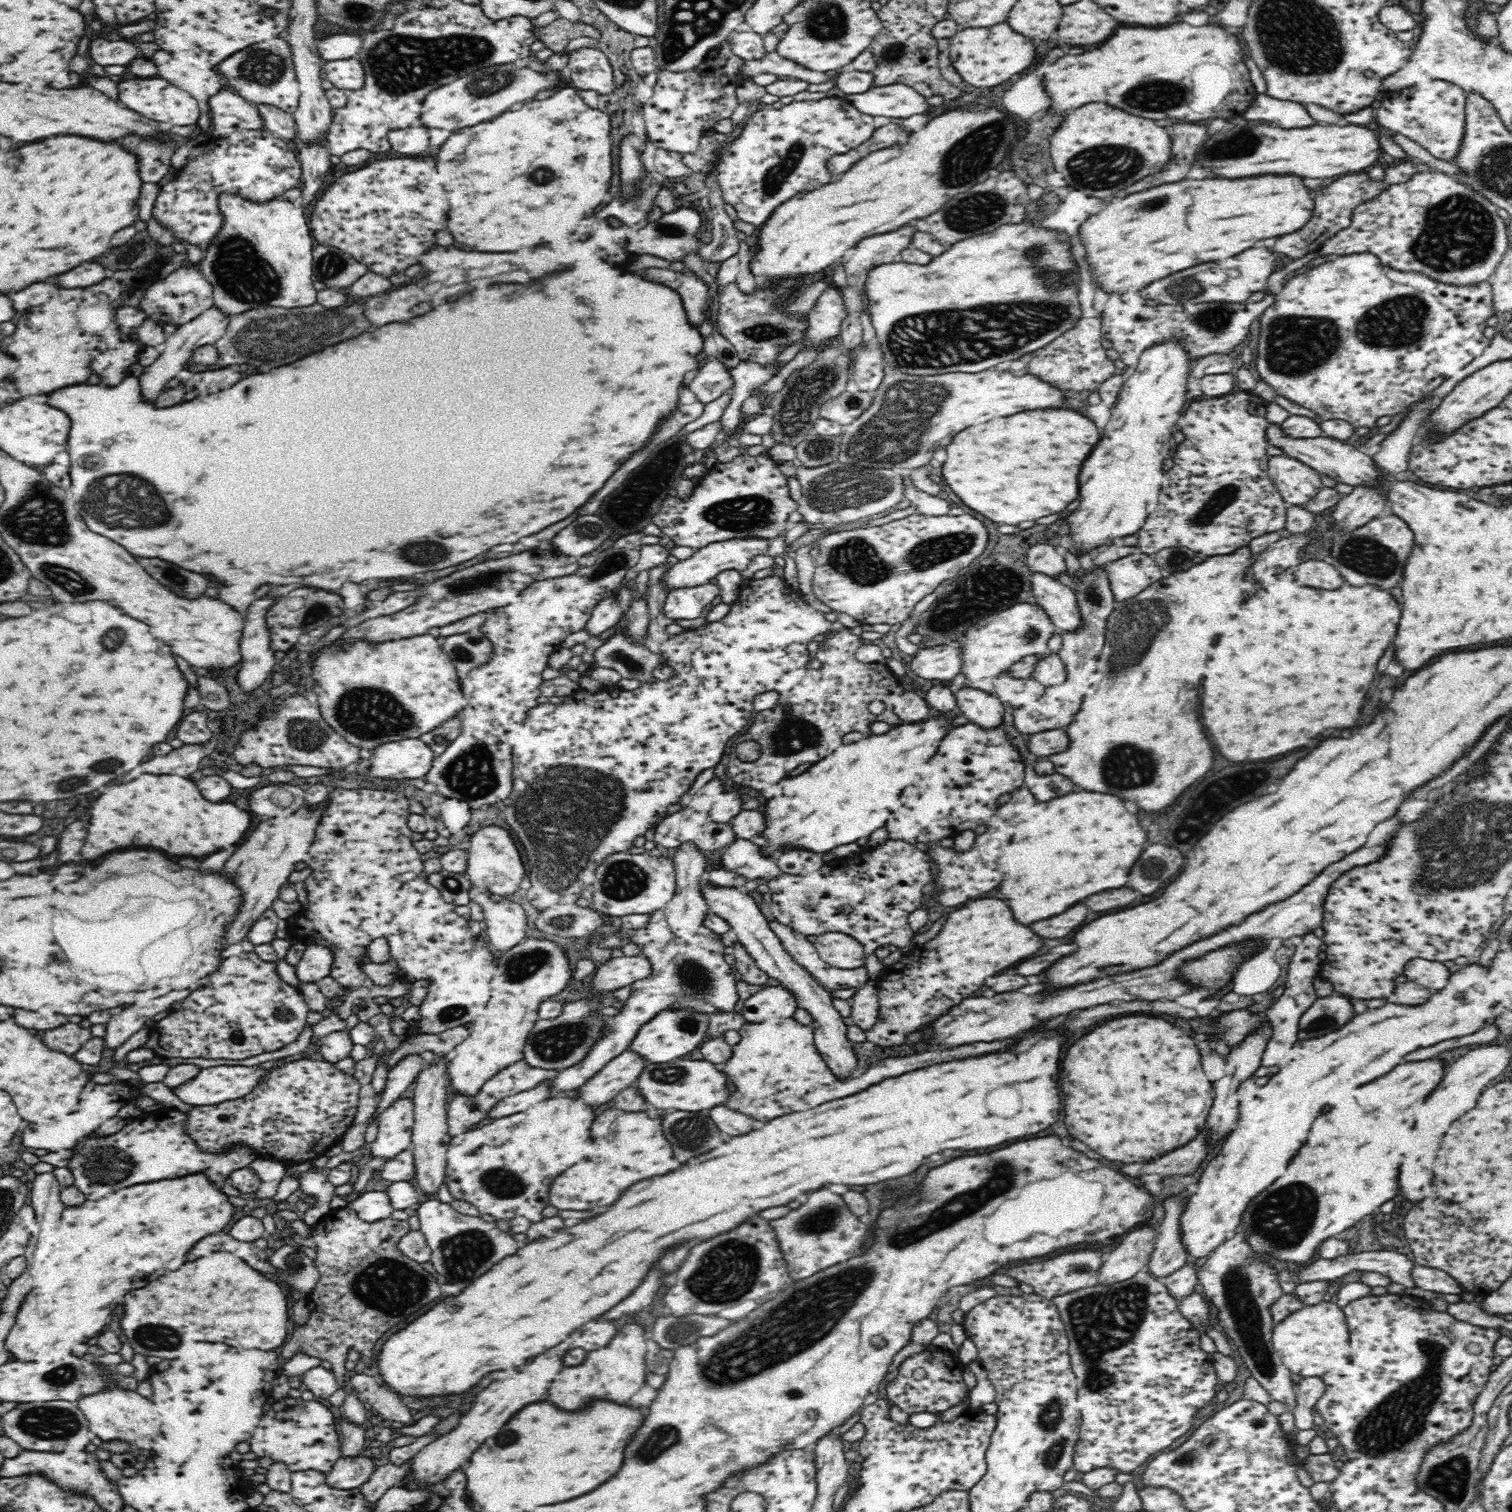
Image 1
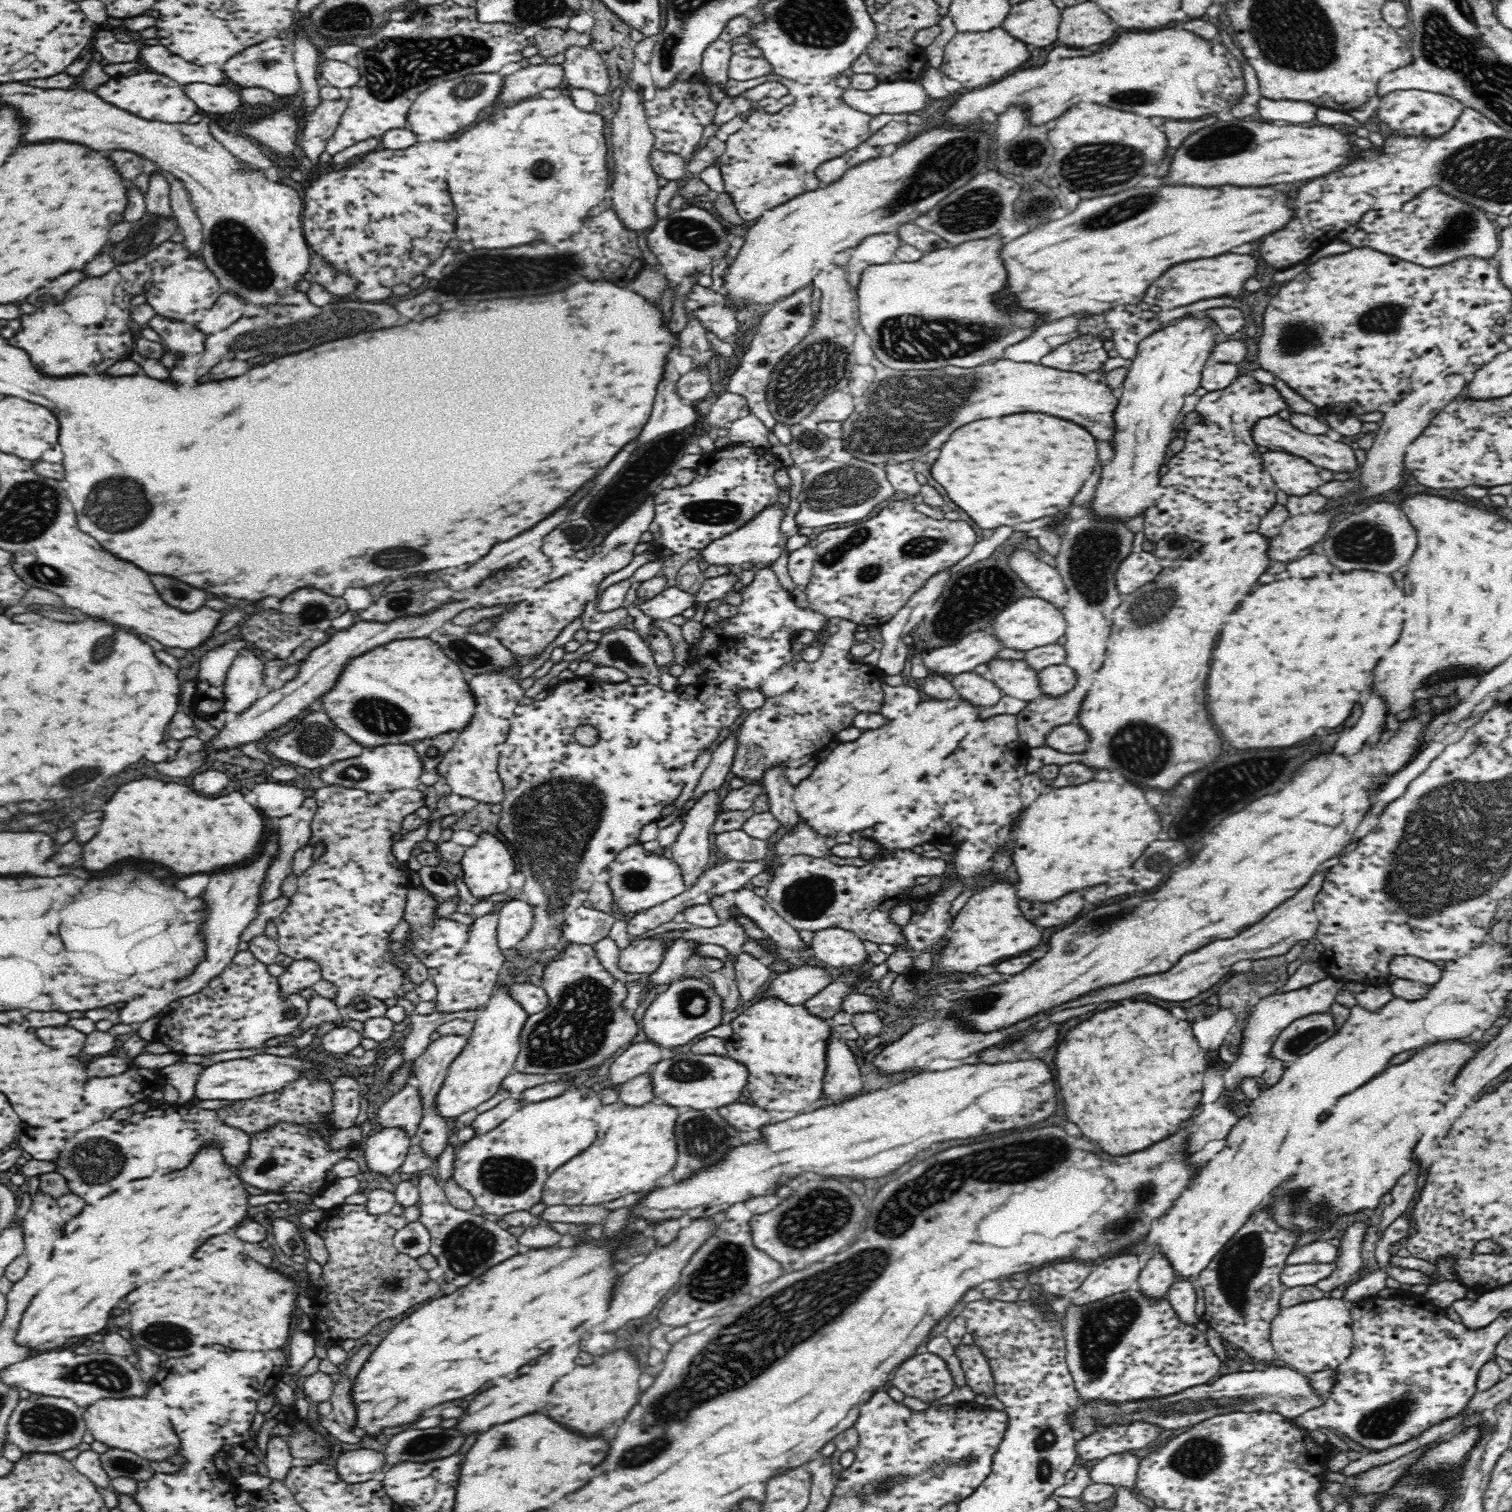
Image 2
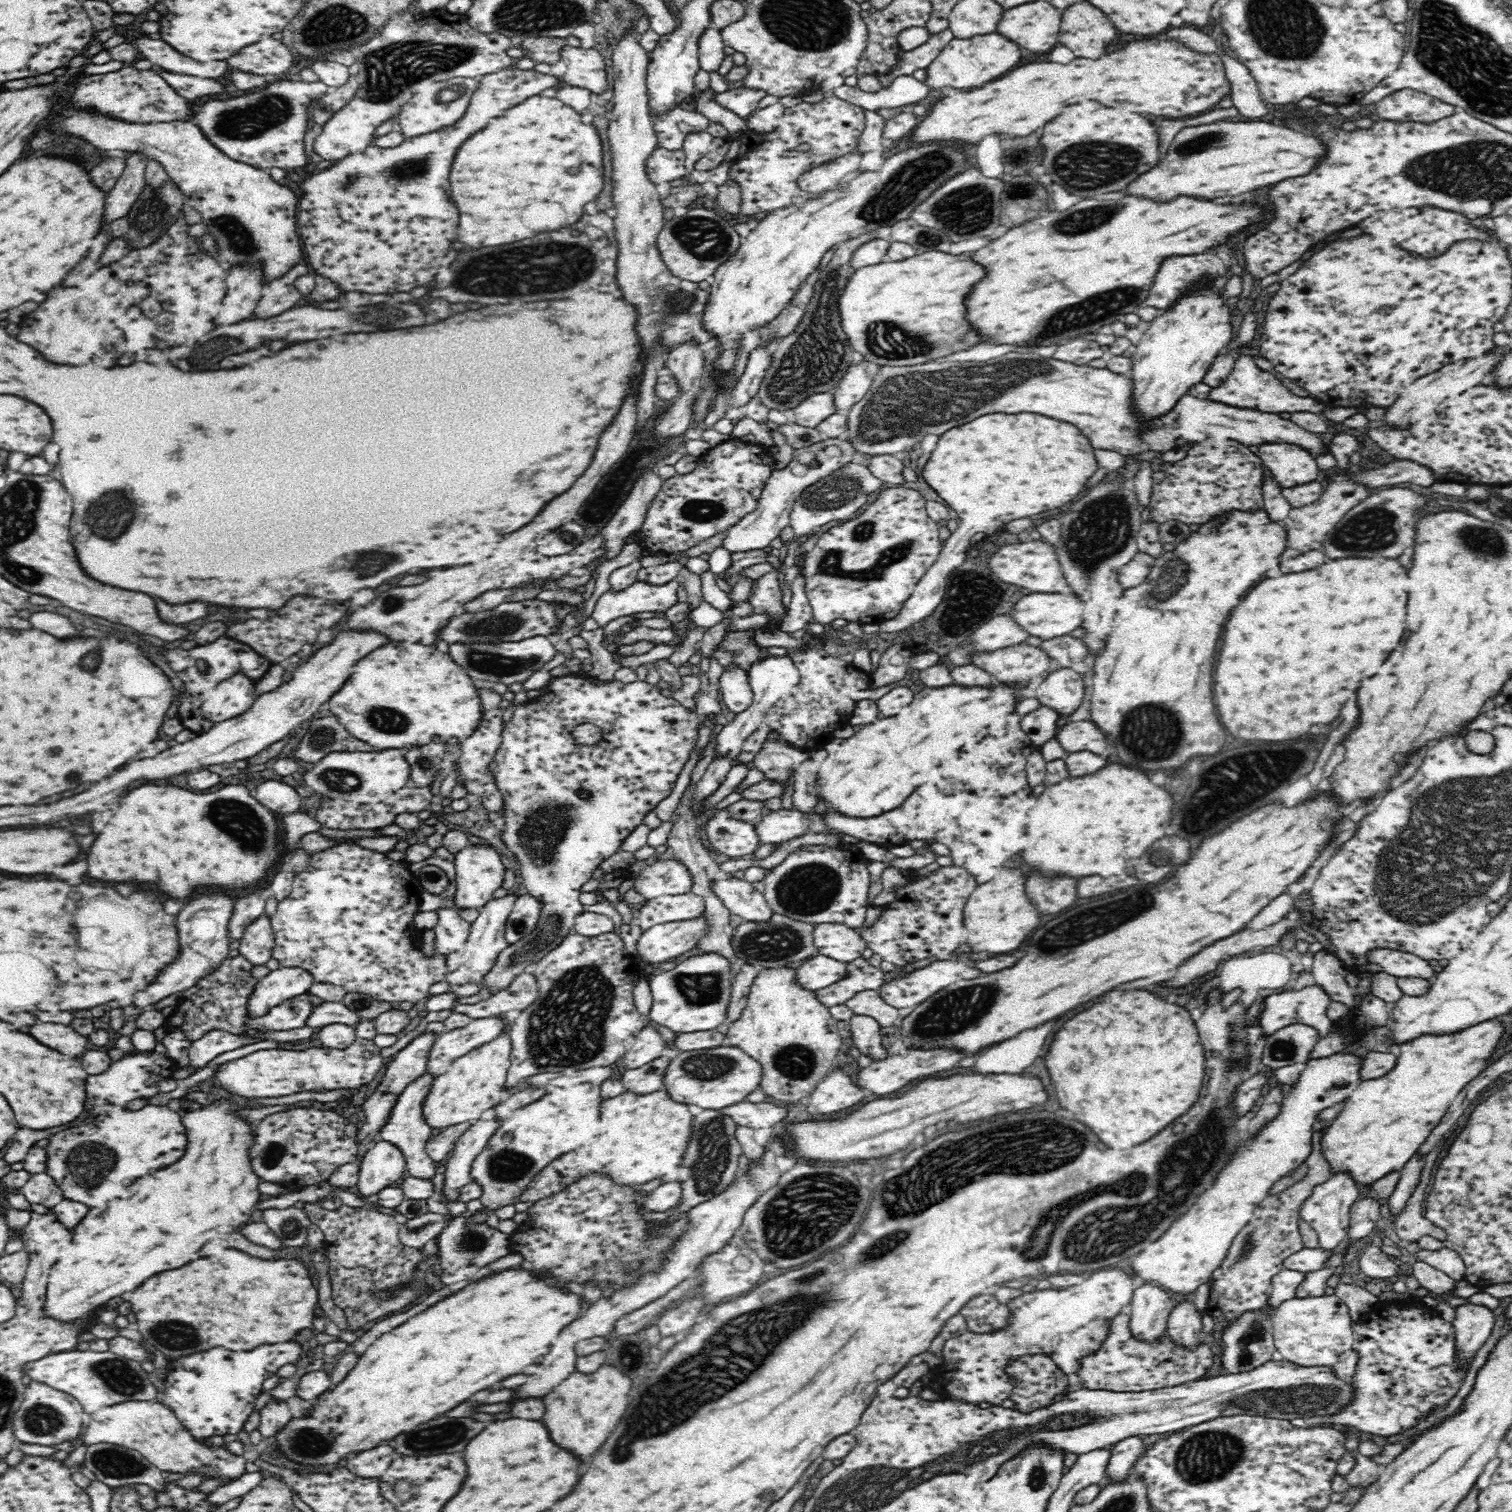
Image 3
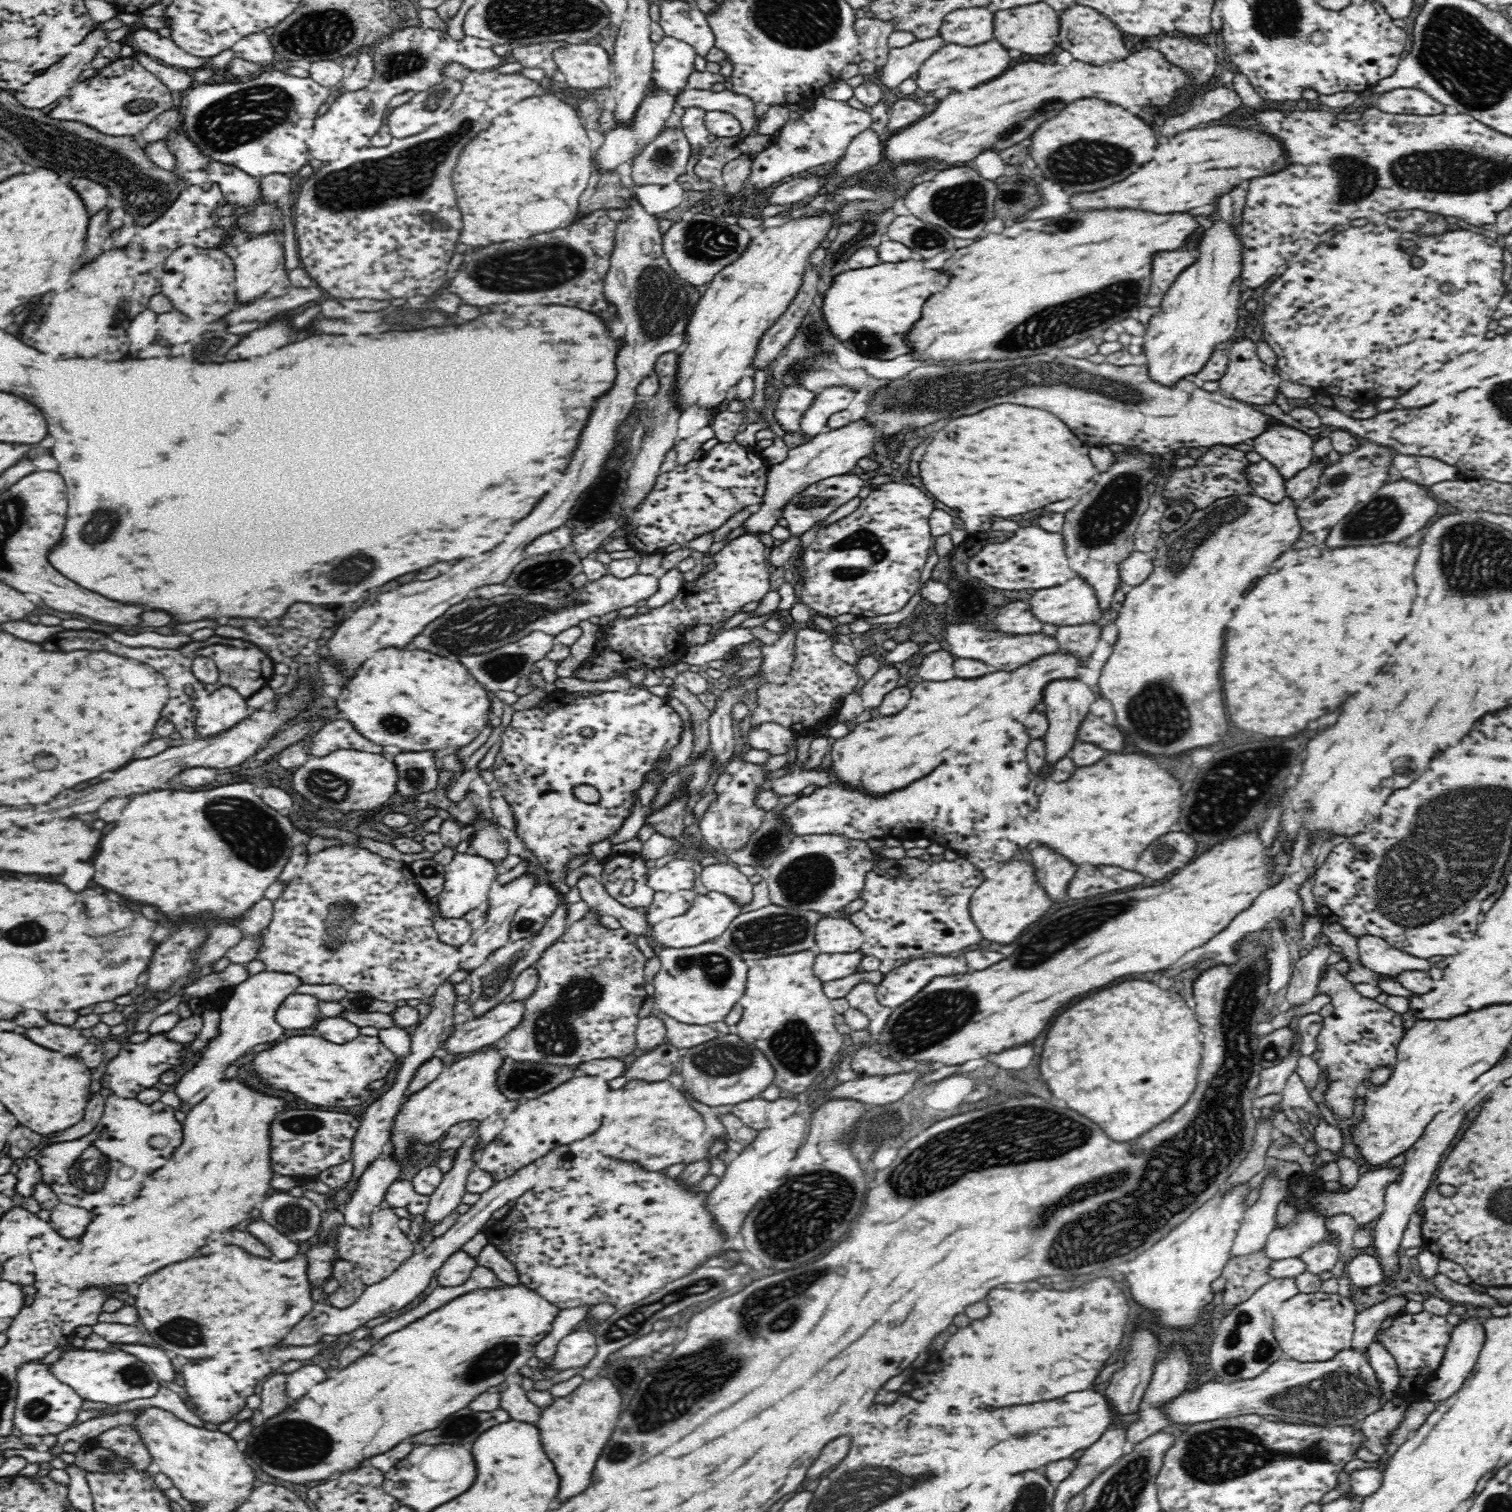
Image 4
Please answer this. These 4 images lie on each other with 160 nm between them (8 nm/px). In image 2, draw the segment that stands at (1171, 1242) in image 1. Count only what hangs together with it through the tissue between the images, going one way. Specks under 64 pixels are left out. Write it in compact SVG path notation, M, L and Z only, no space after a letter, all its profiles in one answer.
M1156 1253L1143 1265L1135 1285L1137 1290L1148 1301L1166 1299L1168 1289L1175 1283L1174 1278L1176 1278L1170 1261L1162 1253Z

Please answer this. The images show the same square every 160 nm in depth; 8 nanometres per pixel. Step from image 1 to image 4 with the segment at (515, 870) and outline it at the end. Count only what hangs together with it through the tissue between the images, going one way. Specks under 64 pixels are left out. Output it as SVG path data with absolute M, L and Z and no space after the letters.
M456 853L451 862L445 866L444 885L442 892L437 895L438 899L438 917L442 918L462 918L470 910L481 908L488 902L488 895L493 891L493 880L499 874L500 870L494 866L494 863L487 861L474 854Z

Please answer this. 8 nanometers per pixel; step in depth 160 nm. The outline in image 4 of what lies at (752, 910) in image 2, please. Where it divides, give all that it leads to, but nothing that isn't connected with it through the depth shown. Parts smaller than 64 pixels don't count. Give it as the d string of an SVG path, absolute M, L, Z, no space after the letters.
M717 862L700 868L697 876L709 892L721 892L733 898L739 904L748 904L752 900L752 886L742 872L734 865Z

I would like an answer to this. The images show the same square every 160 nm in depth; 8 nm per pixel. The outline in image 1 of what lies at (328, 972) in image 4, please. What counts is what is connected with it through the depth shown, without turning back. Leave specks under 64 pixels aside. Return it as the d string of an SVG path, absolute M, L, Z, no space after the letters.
M333 787L328 790L326 804L320 812L320 822L314 830L314 842L310 844L304 859L312 867L312 873L305 880L307 904L287 919L286 933L290 936L290 942L294 942L295 938L296 942L322 945L332 953L329 975L340 983L342 990L340 995L329 1000L329 1008L322 1013L322 1019L337 1014L344 995L369 985L370 978L363 972L363 964L368 962L368 945L389 931L399 890L418 878L424 870L420 853L412 845L413 830L407 825L411 801L405 794L382 789Z

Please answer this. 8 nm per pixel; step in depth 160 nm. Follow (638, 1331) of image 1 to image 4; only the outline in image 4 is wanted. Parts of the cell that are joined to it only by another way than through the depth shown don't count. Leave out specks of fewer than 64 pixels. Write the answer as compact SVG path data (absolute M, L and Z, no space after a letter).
M602 1375L594 1378L594 1382L582 1384L567 1396L556 1397L552 1406L541 1409L540 1420L535 1425L539 1428L544 1452L560 1476L560 1502L582 1494L592 1484L594 1464L619 1421L621 1400L616 1386Z

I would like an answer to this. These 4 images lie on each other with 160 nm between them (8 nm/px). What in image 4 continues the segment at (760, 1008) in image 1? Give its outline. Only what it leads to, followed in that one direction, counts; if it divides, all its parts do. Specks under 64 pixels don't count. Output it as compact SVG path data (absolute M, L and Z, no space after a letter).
M861 949L844 953L818 953L814 961L813 971L822 982L844 978L857 972L864 956L865 954Z

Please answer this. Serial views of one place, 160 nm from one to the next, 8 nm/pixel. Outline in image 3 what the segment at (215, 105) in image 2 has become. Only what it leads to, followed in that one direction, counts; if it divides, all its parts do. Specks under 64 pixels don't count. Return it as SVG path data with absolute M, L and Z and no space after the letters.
M156 68L158 74L172 87L174 90L190 102L204 96L216 96L216 94L224 94L224 88L216 82L216 80L208 80L208 78L200 78L199 76L188 76L186 74L172 74L172 72Z

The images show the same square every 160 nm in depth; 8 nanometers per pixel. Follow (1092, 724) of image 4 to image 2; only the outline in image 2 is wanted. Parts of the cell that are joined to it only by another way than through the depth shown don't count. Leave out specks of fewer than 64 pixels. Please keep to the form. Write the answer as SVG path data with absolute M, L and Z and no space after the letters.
M1077 721L1053 728L1046 740L1046 745L1064 754L1082 754L1089 744L1089 734Z

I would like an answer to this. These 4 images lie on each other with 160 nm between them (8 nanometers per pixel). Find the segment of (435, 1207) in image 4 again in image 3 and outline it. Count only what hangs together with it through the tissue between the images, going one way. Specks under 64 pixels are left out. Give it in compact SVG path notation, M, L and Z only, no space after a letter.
M487 1116L481 1120L473 1122L458 1140L456 1146L448 1157L445 1165L445 1178L441 1188L441 1194L445 1206L459 1200L460 1189L466 1186L472 1177L470 1171L472 1163L486 1147L490 1137L498 1130L501 1122Z

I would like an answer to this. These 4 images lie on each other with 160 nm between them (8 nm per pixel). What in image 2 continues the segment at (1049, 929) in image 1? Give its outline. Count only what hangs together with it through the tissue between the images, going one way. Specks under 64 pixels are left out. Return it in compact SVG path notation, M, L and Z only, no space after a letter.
M1064 894L1056 902L1048 904L1020 900L1020 908L1024 910L1024 916L1030 922L1036 922L1036 926L1040 928L1048 928L1072 920L1084 908L1084 898L1080 894Z

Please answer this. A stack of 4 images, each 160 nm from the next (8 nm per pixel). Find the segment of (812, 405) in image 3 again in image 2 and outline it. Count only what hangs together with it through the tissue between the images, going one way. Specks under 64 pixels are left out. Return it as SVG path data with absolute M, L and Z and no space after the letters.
M836 391L822 398L809 417L817 423L832 420L843 422L852 414L855 404L856 398L849 392Z

